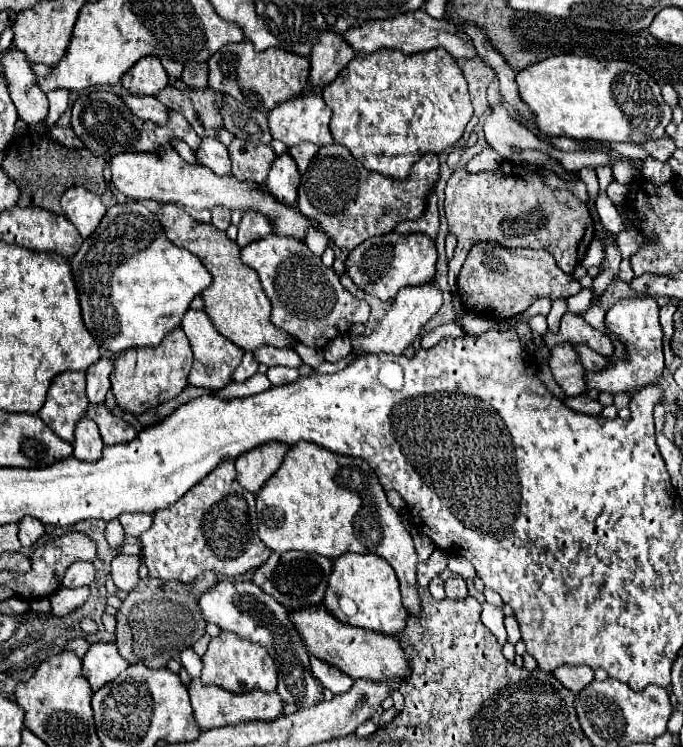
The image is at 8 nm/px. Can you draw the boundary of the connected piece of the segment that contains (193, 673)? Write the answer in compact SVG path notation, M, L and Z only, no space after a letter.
M185 648L181 652L181 664L183 664L183 668L187 670L187 674L191 678L199 678L199 674L201 674L201 658L191 648Z

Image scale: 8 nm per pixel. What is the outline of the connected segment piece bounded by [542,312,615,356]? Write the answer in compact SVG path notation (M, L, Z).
M567 312L563 318L561 318L561 329L557 334L547 333L542 336L543 341L547 344L551 350L553 347L561 344L561 342L573 342L573 344L585 344L589 346L591 350L607 356L607 354L613 354L613 342L609 340L607 334L595 330L593 326L589 326L583 316L577 316L577 314L571 314Z

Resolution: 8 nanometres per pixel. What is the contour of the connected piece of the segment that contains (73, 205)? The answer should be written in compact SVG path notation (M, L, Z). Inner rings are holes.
M81 186L65 190L65 194L61 196L61 208L67 220L79 230L81 238L87 238L89 234L93 234L93 230L99 226L107 210L97 194Z

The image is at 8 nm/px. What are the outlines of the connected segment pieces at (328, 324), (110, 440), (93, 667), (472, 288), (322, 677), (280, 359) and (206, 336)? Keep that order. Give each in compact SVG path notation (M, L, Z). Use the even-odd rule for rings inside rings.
M269 234L241 248L241 260L259 274L263 292L271 300L271 322L305 346L321 350L351 324L365 324L369 318L369 304L349 294L333 268L327 268L305 242Z
M101 402L101 406L89 406L87 416L97 422L101 436L103 436L103 444L107 444L107 446L131 442L137 436L137 432L133 430L131 424L127 424L125 420L121 420L119 416L111 414L105 408L105 402Z
M111 642L91 644L83 656L83 676L91 684L93 692L115 680L129 664L119 656L117 646Z
M481 242L469 250L469 256L457 276L457 292L467 312L483 318L509 320L523 314L539 298L569 298L581 290L581 284L565 274L547 250L505 248L497 242Z
M311 656L311 672L333 694L345 694L351 688L351 684L353 684L353 678L349 678L341 670L329 666L327 662L317 660L315 656Z
M261 346L261 348L253 350L253 354L257 356L259 364L267 364L267 366L291 366L291 368L299 368L303 364L301 358L291 348Z
M187 310L185 318L181 320L181 328L187 334L193 350L193 368L189 372L189 384L199 386L199 388L209 388L209 390L219 390L225 388L231 382L233 370L239 366L243 350L229 342L225 336L221 336L213 324L209 322L209 316L203 310Z

